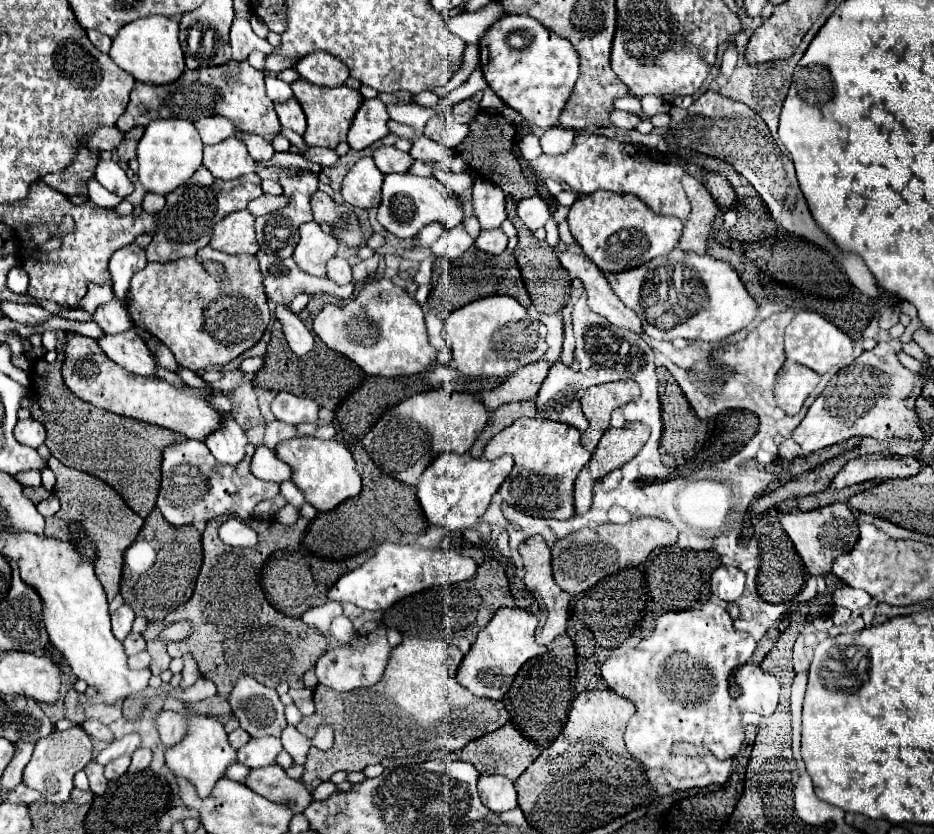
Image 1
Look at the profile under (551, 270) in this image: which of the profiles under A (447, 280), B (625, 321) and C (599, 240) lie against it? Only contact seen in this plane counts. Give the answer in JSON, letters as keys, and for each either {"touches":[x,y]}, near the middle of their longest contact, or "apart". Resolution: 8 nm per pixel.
{"A":{"touches":[521,277]},"B":{"touches":[561,264]},"C":"apart"}

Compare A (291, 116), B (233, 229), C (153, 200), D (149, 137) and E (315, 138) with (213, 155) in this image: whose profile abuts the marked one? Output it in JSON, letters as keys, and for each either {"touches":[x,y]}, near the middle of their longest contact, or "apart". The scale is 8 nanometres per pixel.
{"A":"apart","B":"apart","C":"apart","D":{"touches":[202,154]},"E":"apart"}

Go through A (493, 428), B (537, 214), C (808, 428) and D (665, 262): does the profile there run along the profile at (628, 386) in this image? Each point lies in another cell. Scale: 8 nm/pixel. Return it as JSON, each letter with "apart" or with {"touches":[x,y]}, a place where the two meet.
{"A":"apart","B":"apart","C":"apart","D":"apart"}

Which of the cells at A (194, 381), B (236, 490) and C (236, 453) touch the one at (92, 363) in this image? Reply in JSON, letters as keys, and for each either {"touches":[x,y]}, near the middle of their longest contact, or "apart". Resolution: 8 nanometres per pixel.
{"A":{"touches":[198,388]},"B":{"touches":[194,439]},"C":{"touches":[215,428]}}

